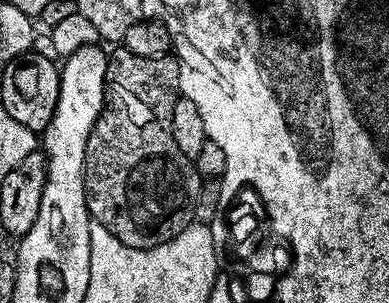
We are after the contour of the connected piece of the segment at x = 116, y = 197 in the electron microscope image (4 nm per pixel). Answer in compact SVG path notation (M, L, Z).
M122 47L116 49L116 53L112 52L107 59L107 86L103 88L103 110L99 113L99 118L95 120L93 131L89 131L89 143L85 143L83 190L87 196L87 211L90 213L94 224L108 229L122 245L128 245L134 249L152 249L180 235L181 231L195 221L195 208L204 178L200 177L196 171L194 160L181 155L181 150L177 147L177 143L173 143L173 135L171 134L173 103L179 93L179 75L181 72L178 60L171 55L157 59L145 59L145 55L133 55L133 51L128 49Z

